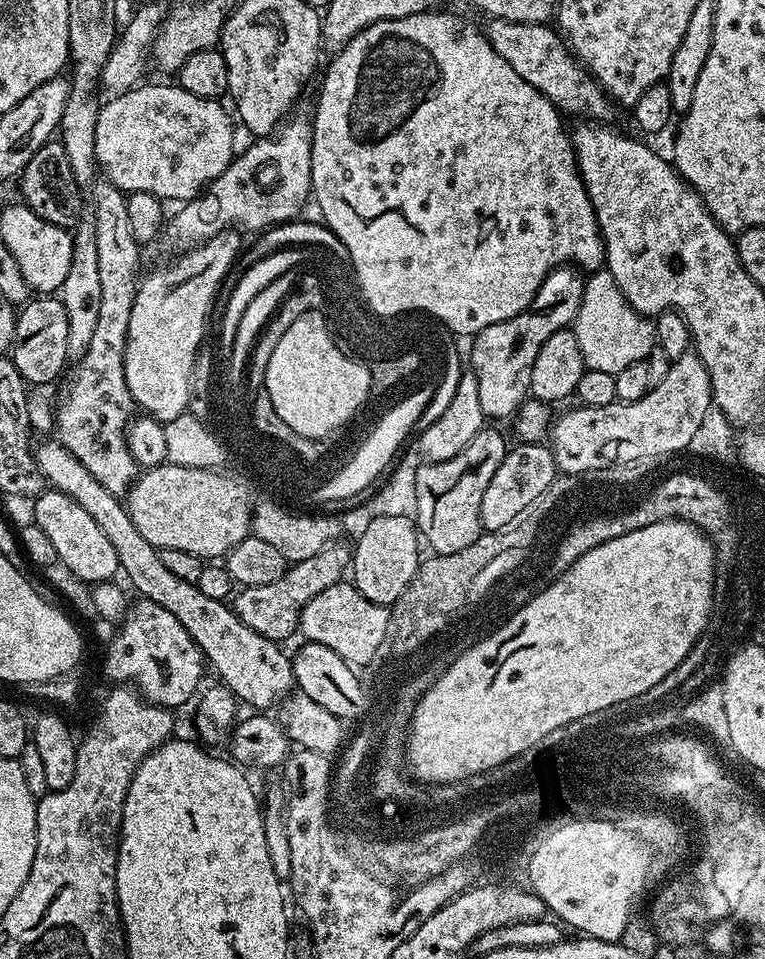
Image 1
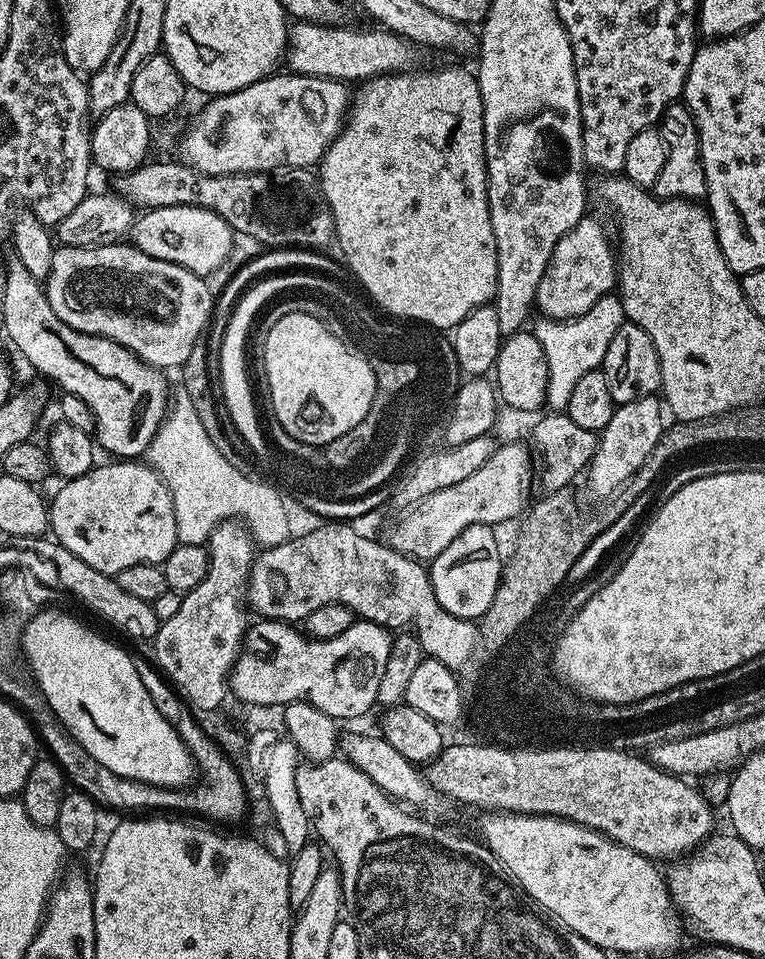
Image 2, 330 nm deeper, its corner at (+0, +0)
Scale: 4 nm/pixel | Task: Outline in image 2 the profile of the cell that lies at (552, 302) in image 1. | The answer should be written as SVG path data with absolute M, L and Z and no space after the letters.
M585 218L562 237L558 246L554 246L546 274L542 274L542 282L538 282L535 307L538 312L540 308L541 317L549 320L572 320L586 314L586 310L590 310L598 298L609 295L617 284L617 253L613 245L612 248L608 245L608 236L603 226L596 220Z

